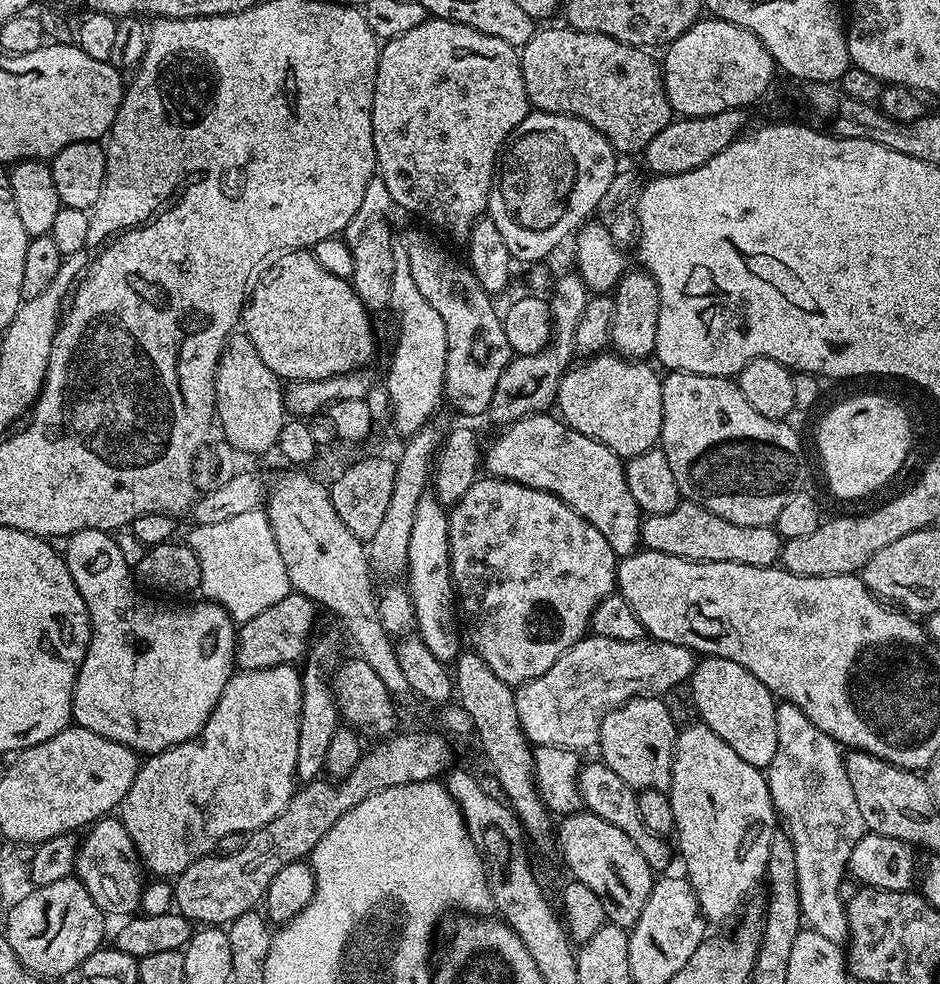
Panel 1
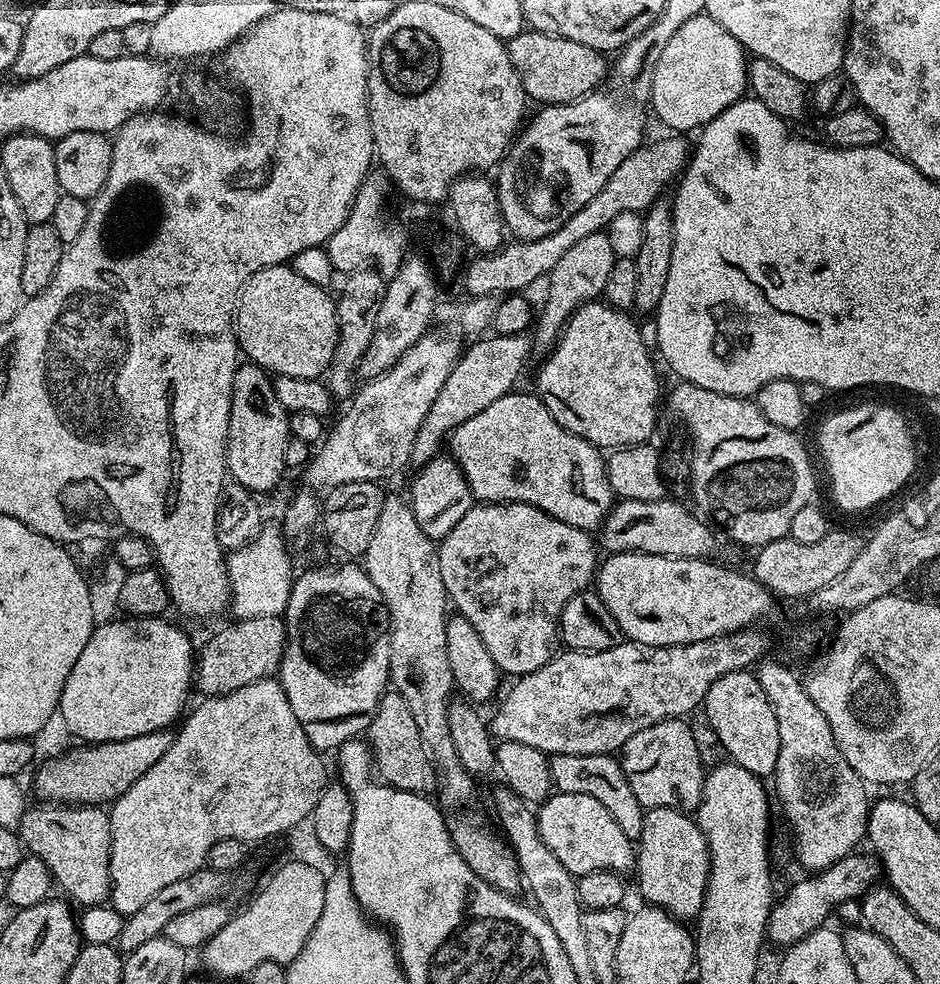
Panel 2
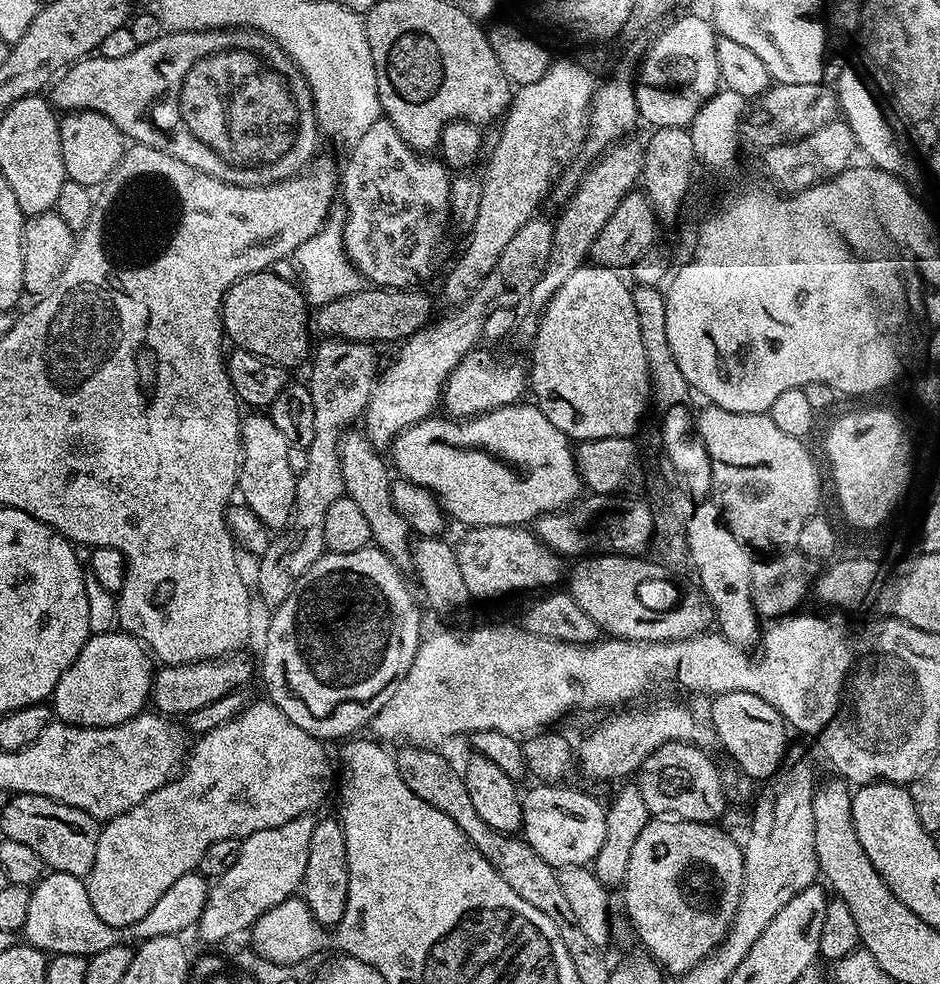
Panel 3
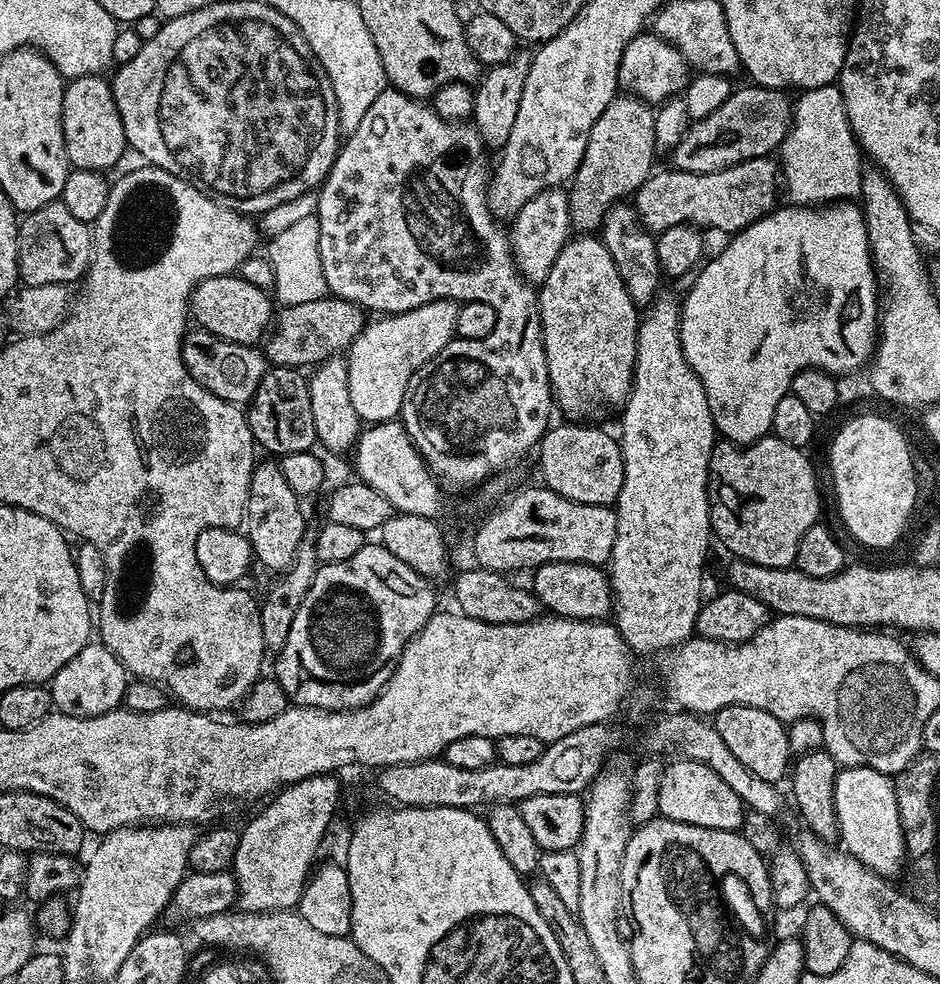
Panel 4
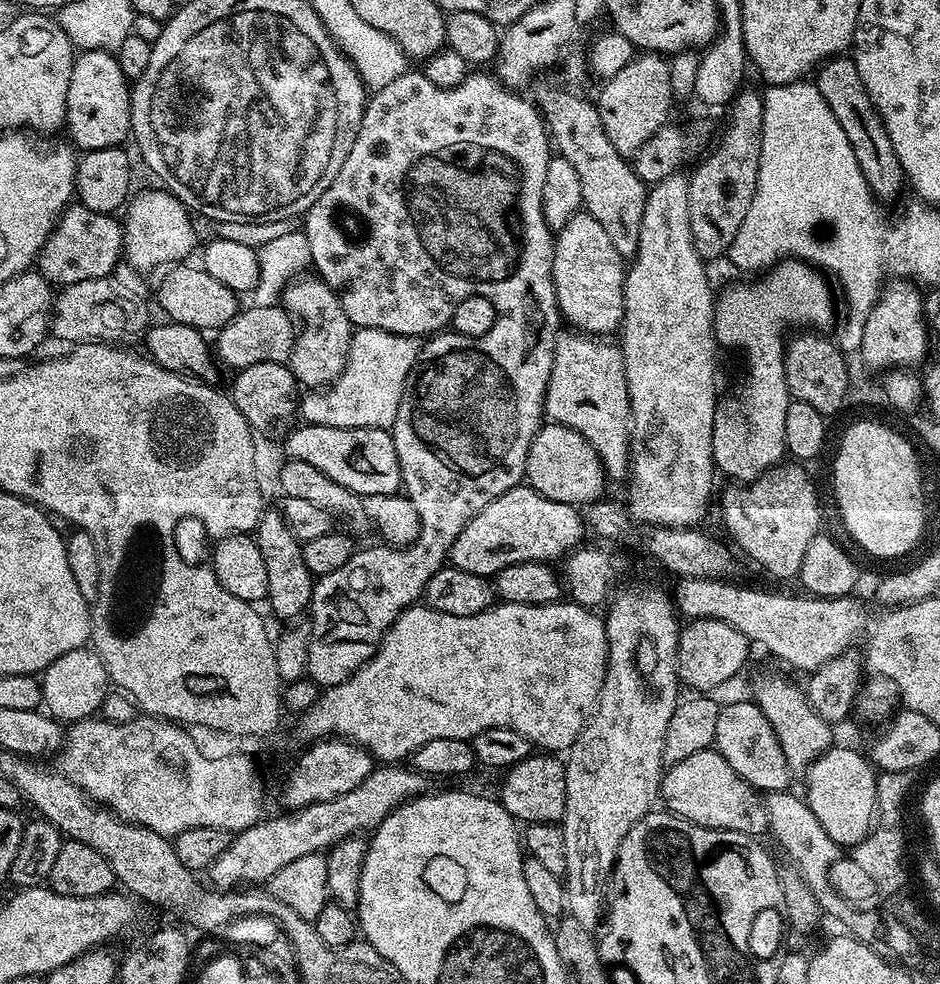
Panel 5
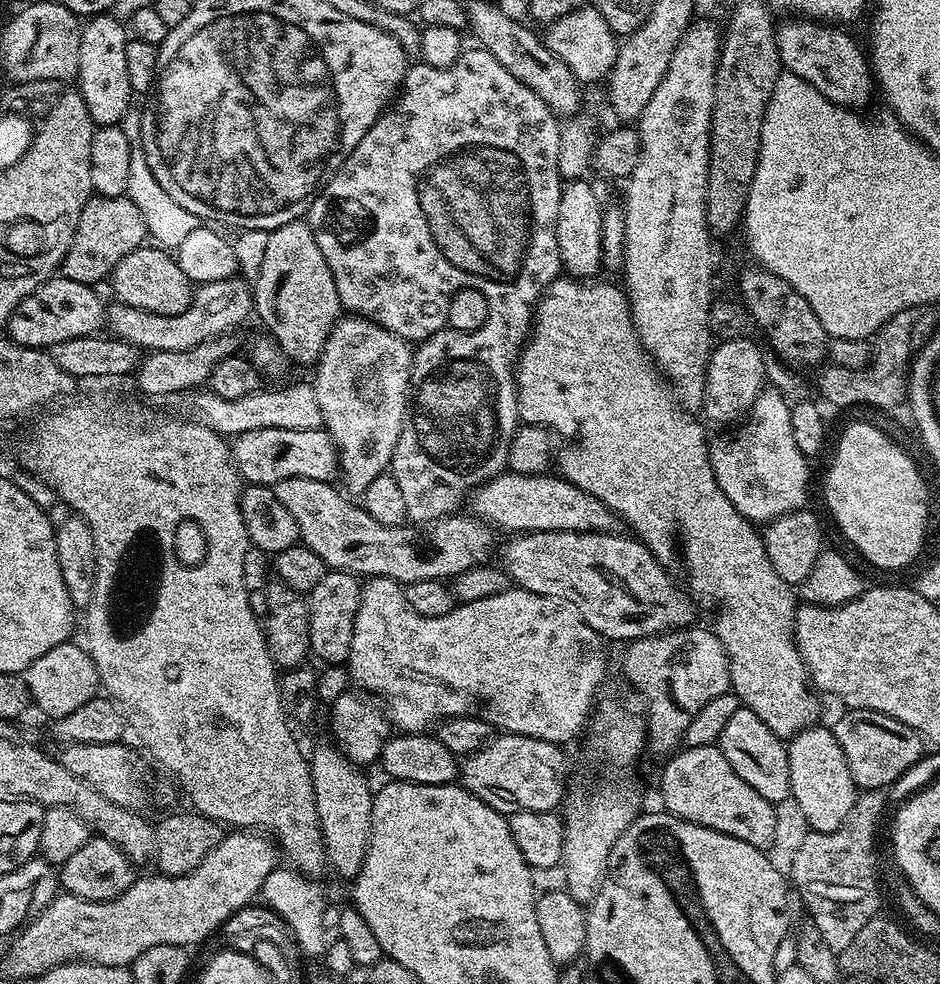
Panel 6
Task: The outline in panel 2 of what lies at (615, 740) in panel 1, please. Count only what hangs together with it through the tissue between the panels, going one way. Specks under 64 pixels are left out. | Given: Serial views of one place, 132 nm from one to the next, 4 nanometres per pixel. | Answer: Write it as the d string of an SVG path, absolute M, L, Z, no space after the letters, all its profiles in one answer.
M673 718L670 720L659 720L657 724L651 724L645 728L640 727L637 732L625 742L622 751L619 753L618 763L626 774L626 782L630 782L630 790L634 790L634 798L638 798L638 802L645 810L650 808L678 808L681 812L692 814L695 813L696 808L700 805L702 786L704 785L704 778L706 775L706 764L703 764L703 762L700 761L700 748L696 745L695 734L692 733L684 723L685 721L683 719Z

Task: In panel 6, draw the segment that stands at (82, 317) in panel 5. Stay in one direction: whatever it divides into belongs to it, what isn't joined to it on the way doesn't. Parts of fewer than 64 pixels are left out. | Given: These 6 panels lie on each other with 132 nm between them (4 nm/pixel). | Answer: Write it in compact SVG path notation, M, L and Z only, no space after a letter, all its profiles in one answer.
M239 275L227 276L218 282L206 282L192 293L192 301L182 314L154 314L150 310L138 310L112 302L106 308L106 328L117 340L130 342L136 348L148 352L162 350L190 350L216 336L227 336L249 315L253 315L252 290L247 279Z

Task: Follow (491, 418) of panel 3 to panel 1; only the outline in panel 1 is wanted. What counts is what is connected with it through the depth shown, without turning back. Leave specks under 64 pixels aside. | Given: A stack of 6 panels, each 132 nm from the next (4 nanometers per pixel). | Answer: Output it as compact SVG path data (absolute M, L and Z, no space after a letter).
M552 414L527 416L507 425L501 432L504 433L489 448L487 445L482 456L489 477L556 495L586 518L594 530L601 532L617 557L633 556L638 551L642 513L638 502L634 502L634 494L630 494L624 473L625 461L621 457L615 456L594 438L578 434Z

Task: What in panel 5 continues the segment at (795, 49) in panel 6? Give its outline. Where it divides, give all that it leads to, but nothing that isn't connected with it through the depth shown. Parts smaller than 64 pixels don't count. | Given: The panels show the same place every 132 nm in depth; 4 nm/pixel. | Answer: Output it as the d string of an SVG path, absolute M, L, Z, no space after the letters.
M841 54L824 61L815 69L814 83L822 98L826 98L834 118L838 118L838 126L846 130L850 150L854 150L854 158L858 158L862 178L866 178L872 195L881 202L894 199L903 188L906 188L904 171L898 162L898 154L894 154L894 142L890 142L890 134L886 134L886 126L874 102L870 94L866 94L866 86L862 86L858 66L852 61L851 55Z

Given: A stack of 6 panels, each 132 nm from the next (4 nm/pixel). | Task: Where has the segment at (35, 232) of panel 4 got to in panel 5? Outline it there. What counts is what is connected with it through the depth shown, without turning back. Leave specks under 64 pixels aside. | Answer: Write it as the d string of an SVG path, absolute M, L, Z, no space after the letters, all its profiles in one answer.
M78 202L68 205L60 214L60 219L52 225L52 233L46 238L46 242L36 257L34 264L41 276L45 276L49 284L63 286L74 282L86 282L90 278L102 278L111 276L117 270L116 263L122 260L122 224L115 215L106 212L86 210Z

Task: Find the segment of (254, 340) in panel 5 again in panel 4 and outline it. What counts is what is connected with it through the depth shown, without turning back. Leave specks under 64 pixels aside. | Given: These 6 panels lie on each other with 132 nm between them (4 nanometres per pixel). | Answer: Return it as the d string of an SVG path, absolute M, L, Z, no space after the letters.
M331 294L314 302L302 302L302 306L281 307L270 331L267 333L266 339L263 341L262 351L267 356L269 365L277 368L299 368L304 370L307 369L307 364L319 366L332 356L347 353L366 325L366 318L364 317L366 317L366 312L363 308L345 300L338 300Z

